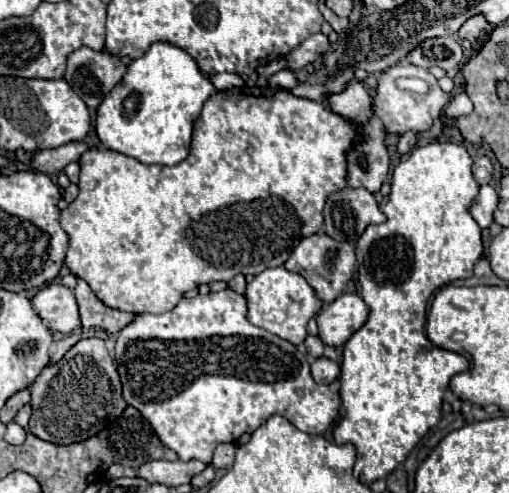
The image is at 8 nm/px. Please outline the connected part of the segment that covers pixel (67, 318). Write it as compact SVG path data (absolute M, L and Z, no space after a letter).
M49 283L37 291L31 299L35 313L47 323L53 331L71 333L81 327L75 295L71 289L61 283Z

